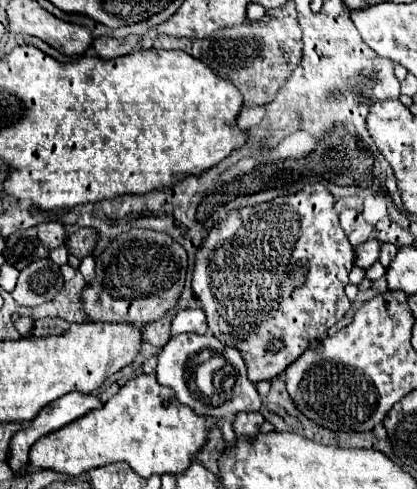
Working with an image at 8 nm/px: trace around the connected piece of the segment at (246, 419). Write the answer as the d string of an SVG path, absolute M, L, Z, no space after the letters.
M237 413L233 421L233 431L235 435L245 435L245 437L255 437L259 433L259 427L263 423L261 413Z

